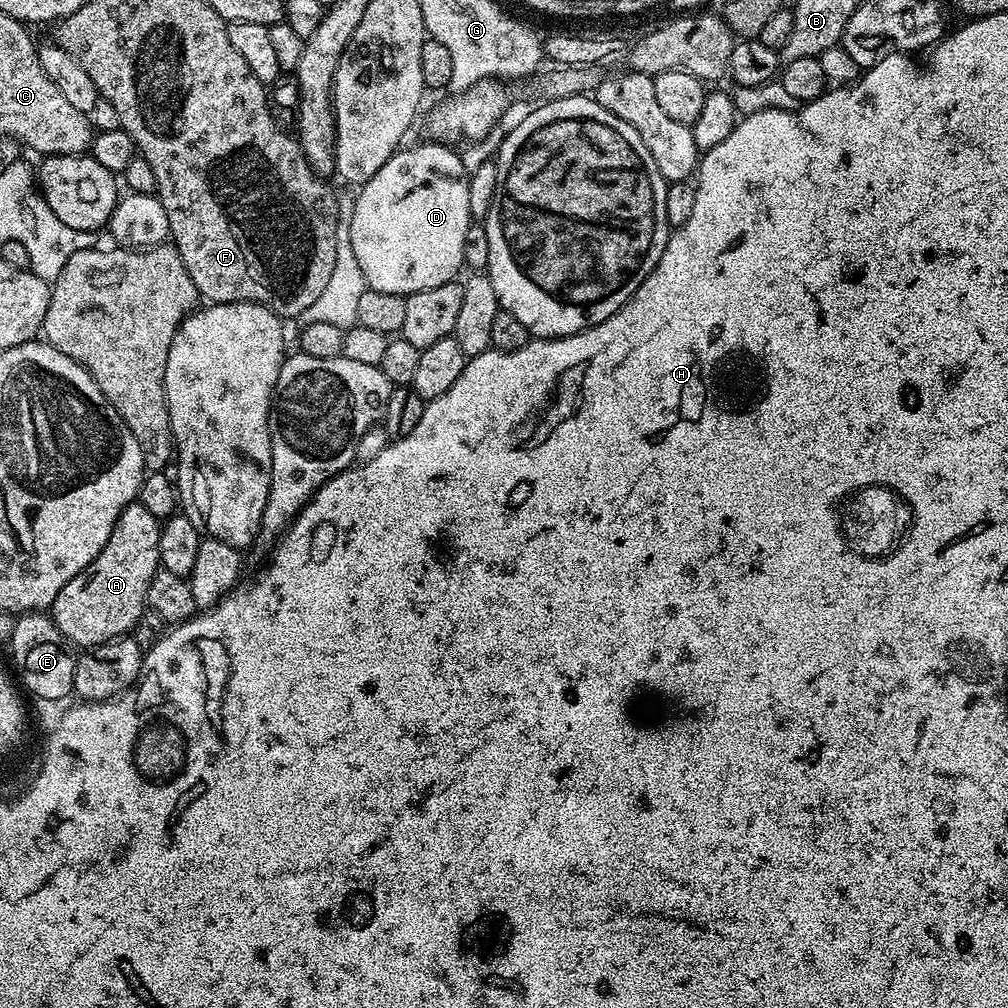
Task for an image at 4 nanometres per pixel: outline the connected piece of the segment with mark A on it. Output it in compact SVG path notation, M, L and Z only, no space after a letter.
M138 502L128 504L98 558L58 590L50 615L69 644L81 644L79 647L87 650L107 640L127 637L140 615L145 615L146 590L150 590L150 582L160 568L160 526L161 521L146 506Z

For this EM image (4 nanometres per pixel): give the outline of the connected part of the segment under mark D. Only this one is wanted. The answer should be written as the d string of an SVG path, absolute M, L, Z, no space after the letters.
M443 142L416 144L413 148L401 147L359 189L356 205L348 216L350 222L350 246L358 266L362 266L364 283L368 288L382 294L408 296L418 290L430 290L434 286L451 284L464 268L462 242L466 230L473 224L470 214L470 190L462 175L451 176L448 172L465 171L460 161L460 152Z

